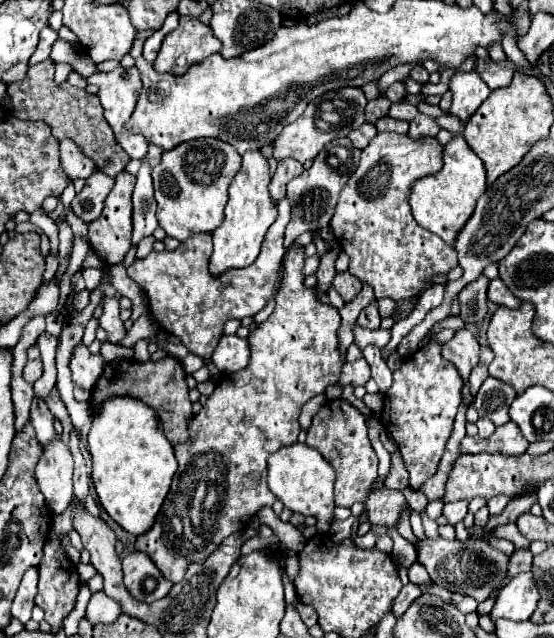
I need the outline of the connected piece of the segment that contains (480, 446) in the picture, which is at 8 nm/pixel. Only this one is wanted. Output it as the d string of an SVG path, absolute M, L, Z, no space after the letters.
M510 420L504 426L498 426L492 438L478 438L478 436L464 436L460 442L460 454L524 454L528 448L528 440L522 436L520 428Z

